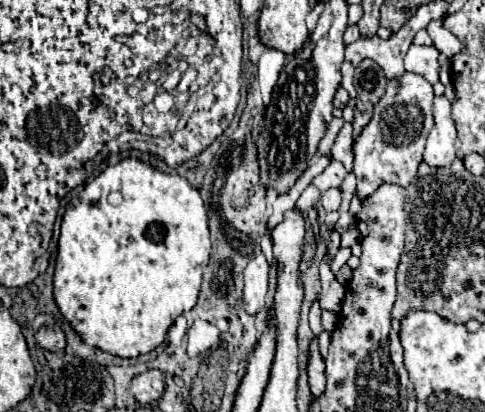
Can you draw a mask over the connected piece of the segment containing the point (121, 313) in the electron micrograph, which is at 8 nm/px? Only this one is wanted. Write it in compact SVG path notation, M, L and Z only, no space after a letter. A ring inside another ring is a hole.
M124 158L114 166L108 166L100 176L96 176L90 184L84 186L84 190L78 194L80 204L70 204L64 214L60 228L58 240L58 252L54 271L54 300L62 312L62 316L72 324L72 328L82 336L82 340L90 346L96 346L104 352L110 352L120 358L136 358L140 354L146 354L160 346L166 340L168 328L172 322L184 312L192 310L196 300L198 300L198 290L200 290L200 280L202 280L202 270L208 266L210 260L210 230L208 230L208 214L204 208L204 202L200 198L200 192L180 174L166 174L138 158ZM112 190L122 192L124 202L118 206L108 204L108 194Z

